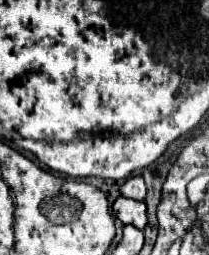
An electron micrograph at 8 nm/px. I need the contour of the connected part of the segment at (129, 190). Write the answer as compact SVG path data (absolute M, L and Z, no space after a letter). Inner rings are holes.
M135 175L135 177L129 177L123 187L121 187L121 195L123 197L129 197L129 199L137 199L137 201L143 201L145 199L145 183L143 183L143 177L141 175Z

